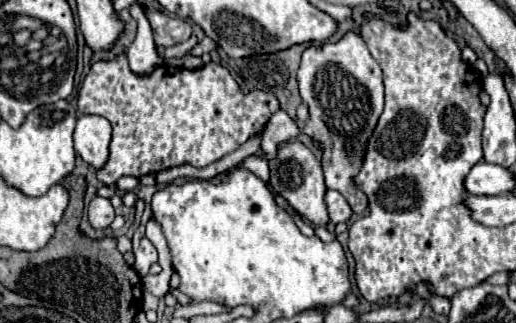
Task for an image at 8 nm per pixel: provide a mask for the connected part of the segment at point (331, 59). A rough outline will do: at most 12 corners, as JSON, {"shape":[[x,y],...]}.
{"shape":[[355,32],[303,52],[299,92],[327,188],[355,214],[381,68]]}

